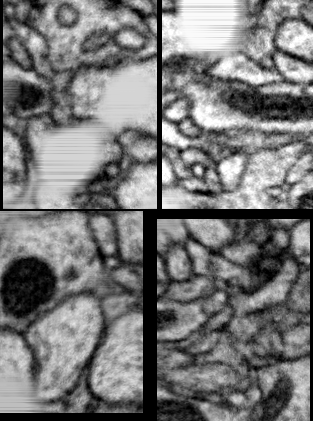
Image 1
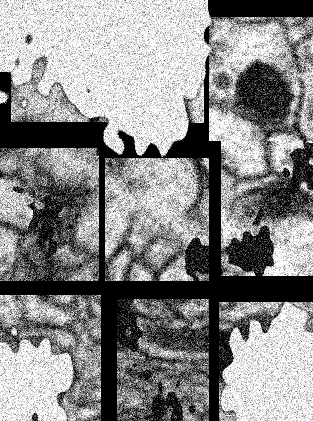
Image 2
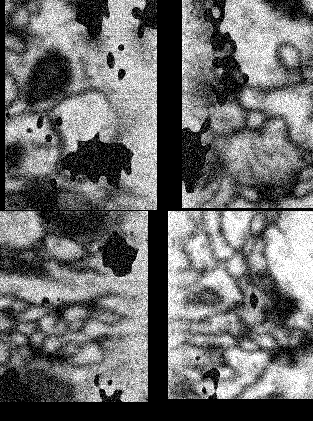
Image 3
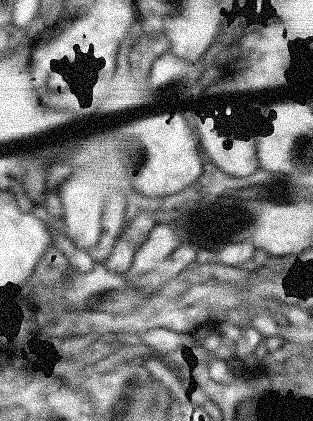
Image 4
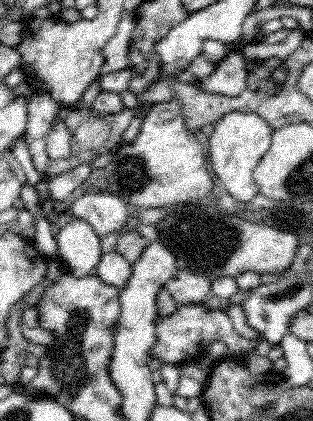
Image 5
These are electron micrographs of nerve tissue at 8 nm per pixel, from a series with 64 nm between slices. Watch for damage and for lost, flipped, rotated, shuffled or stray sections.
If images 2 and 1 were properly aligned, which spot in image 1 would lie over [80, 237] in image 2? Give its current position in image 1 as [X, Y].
[227, 235]

